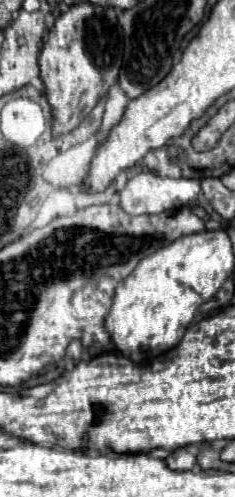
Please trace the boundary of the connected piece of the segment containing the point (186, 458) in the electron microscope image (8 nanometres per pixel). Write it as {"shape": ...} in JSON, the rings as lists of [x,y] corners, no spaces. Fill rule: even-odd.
{"shape":[[[179,448],[175,452],[171,452],[165,460],[169,464],[169,468],[177,468],[177,470],[193,470],[197,464],[197,456],[193,454],[193,450],[187,448]]]}

